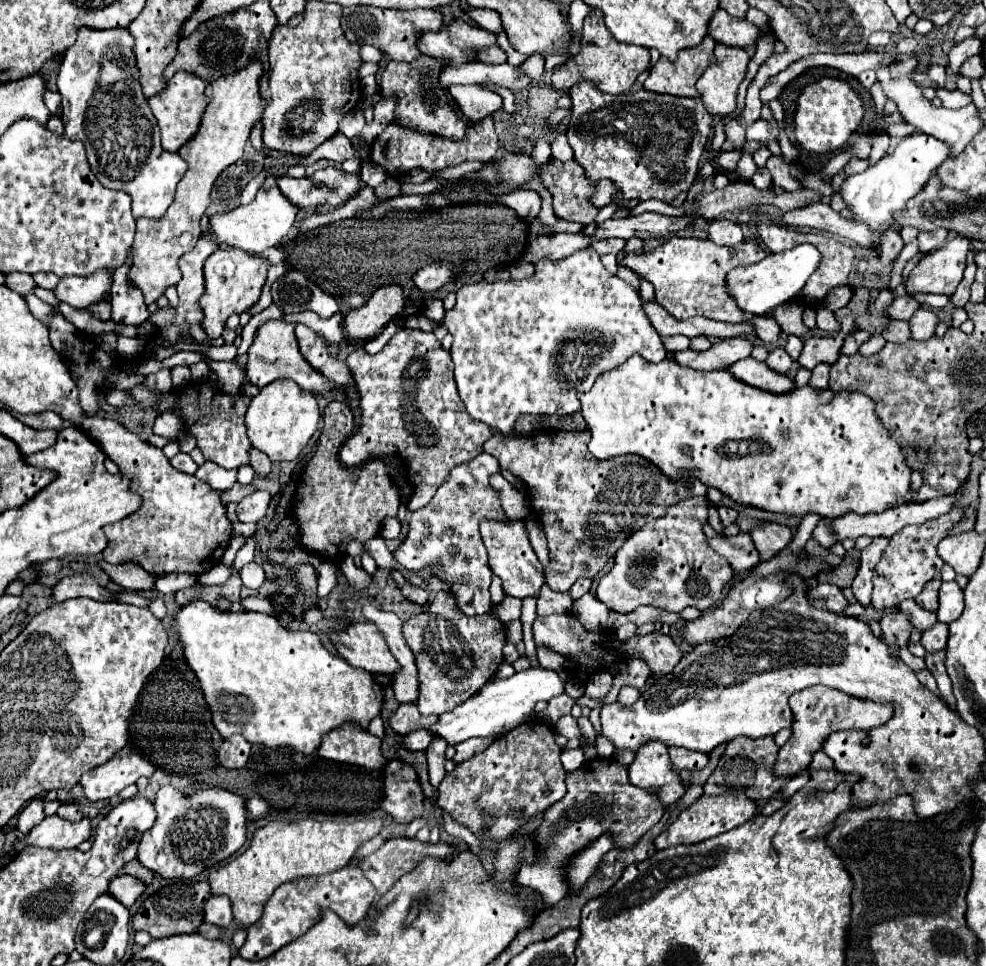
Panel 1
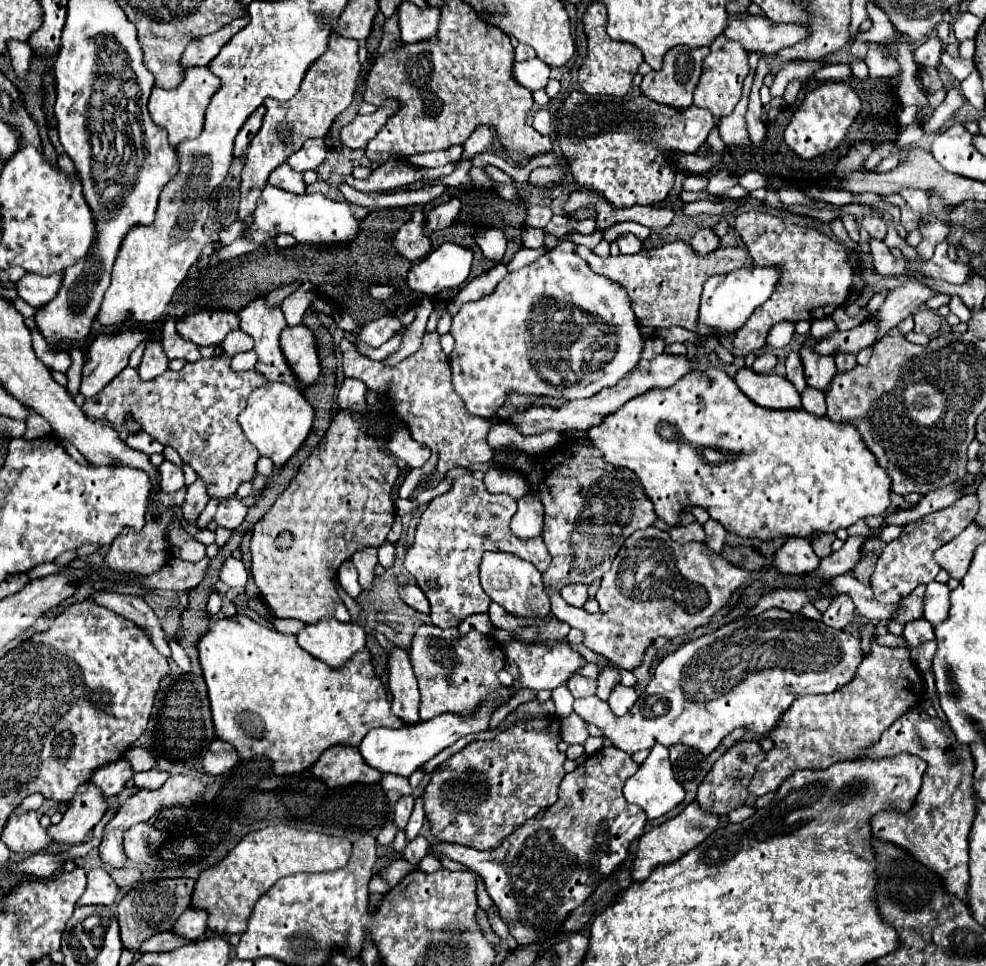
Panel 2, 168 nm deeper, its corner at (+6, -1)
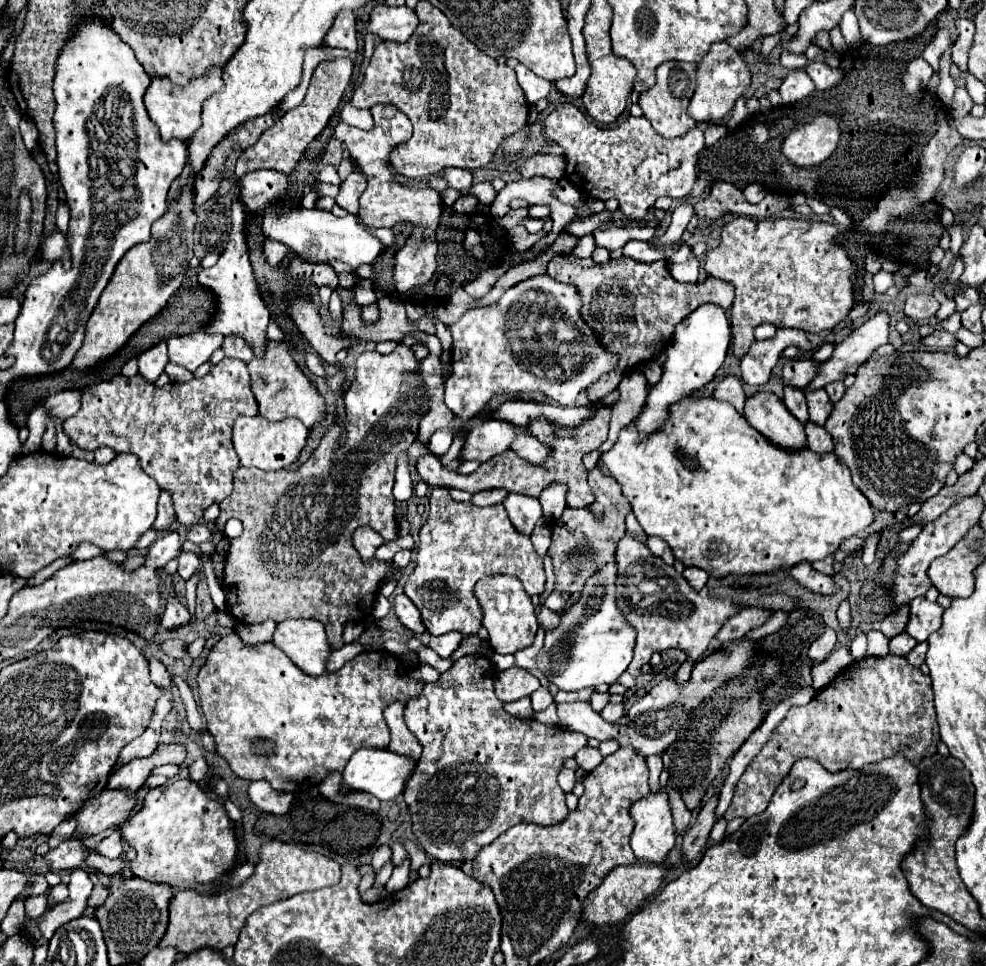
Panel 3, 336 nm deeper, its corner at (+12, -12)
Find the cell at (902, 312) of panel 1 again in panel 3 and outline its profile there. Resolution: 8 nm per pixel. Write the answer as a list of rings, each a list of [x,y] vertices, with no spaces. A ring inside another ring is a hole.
[[[812,358],[788,360],[784,364],[784,368],[782,368],[782,372],[784,372],[782,380],[784,380],[784,384],[792,384],[796,388],[804,388],[804,386],[808,386],[814,380],[816,372],[820,372],[820,364],[822,362],[816,362]]]

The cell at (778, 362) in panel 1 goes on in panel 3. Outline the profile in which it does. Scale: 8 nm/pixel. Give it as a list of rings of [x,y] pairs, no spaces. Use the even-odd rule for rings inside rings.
[[[786,328],[786,330],[778,330],[776,336],[770,338],[770,340],[754,342],[752,348],[748,350],[748,354],[740,360],[742,380],[746,384],[754,384],[754,386],[768,382],[772,368],[776,366],[784,348],[793,345],[802,348],[803,351],[809,351],[812,347],[808,338],[810,338],[810,334],[804,332],[804,330]]]

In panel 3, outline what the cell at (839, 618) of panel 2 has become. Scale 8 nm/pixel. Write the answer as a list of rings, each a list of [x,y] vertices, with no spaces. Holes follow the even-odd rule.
[[[826,626],[824,632],[812,642],[812,646],[810,646],[810,650],[808,650],[810,660],[814,660],[814,662],[822,662],[822,660],[826,660],[828,654],[836,648],[836,642],[838,642],[836,630],[830,628],[830,626]]]

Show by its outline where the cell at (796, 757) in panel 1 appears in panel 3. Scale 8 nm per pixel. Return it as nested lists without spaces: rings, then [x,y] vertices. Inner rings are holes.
[[[904,656],[862,658],[844,668],[810,704],[788,710],[782,724],[738,780],[724,818],[748,818],[764,812],[774,788],[786,778],[792,764],[802,758],[822,762],[828,772],[858,770],[864,764],[880,762],[896,754],[918,762],[936,752],[938,738],[934,738],[934,724],[936,712],[928,676],[910,666]]]

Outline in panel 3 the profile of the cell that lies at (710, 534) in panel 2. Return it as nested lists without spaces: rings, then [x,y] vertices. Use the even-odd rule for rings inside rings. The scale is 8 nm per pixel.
[[[686,566],[684,576],[690,582],[690,586],[694,586],[696,590],[702,590],[708,580],[708,572],[704,572],[702,568],[696,568],[696,566]]]

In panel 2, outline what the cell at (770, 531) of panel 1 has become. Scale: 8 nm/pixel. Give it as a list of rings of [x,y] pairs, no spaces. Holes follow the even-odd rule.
[[[788,539],[774,555],[776,569],[780,573],[810,573],[818,569],[820,559],[812,551],[810,541],[798,541],[798,539]]]

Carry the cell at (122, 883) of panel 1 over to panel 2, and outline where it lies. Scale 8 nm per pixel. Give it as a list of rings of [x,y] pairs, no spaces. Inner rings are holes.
[[[92,869],[86,873],[88,885],[82,897],[76,901],[78,905],[112,905],[118,897],[118,887],[114,879],[104,869]]]

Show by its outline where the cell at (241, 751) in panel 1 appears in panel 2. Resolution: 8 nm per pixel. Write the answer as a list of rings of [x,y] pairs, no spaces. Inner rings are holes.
[[[214,739],[202,757],[202,767],[210,775],[222,775],[222,773],[230,771],[238,761],[240,761],[240,757],[230,743]]]

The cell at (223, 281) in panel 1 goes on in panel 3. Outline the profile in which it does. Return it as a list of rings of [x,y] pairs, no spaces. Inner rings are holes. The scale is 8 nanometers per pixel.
[[[202,332],[200,336],[176,336],[168,340],[170,362],[180,364],[188,370],[196,370],[222,346],[224,336],[210,336]]]

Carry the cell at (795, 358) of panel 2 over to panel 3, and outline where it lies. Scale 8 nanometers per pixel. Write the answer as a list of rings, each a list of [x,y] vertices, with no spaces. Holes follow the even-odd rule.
[[[784,388],[784,404],[786,404],[786,408],[788,408],[798,420],[802,420],[802,424],[804,424],[804,420],[808,420],[806,398],[804,398],[802,390],[798,390],[798,388]]]

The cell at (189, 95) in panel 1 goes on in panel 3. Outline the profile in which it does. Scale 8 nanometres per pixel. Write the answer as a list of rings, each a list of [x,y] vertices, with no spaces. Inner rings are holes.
[[[218,70],[210,72],[208,76],[192,80],[188,86],[174,86],[166,78],[152,78],[152,84],[144,94],[144,104],[146,104],[146,110],[152,118],[152,122],[158,126],[162,140],[164,142],[168,142],[172,138],[178,138],[182,142],[190,140],[190,136],[194,136],[200,128],[204,100],[208,96],[220,92],[220,88],[224,88],[224,82],[222,82],[222,72],[218,72]]]

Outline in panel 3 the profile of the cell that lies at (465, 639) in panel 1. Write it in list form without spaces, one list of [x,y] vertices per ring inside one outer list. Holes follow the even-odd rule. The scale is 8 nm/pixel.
[[[476,654],[456,660],[452,670],[446,670],[436,682],[424,684],[420,696],[408,700],[404,718],[422,744],[422,756],[406,784],[404,800],[412,814],[416,840],[432,858],[440,862],[466,862],[472,860],[480,848],[492,844],[502,832],[520,822],[550,826],[566,818],[566,796],[558,786],[558,772],[564,758],[574,756],[586,746],[586,738],[578,732],[544,726],[536,720],[520,720],[508,714],[504,704],[494,696],[492,662],[488,658]]]

